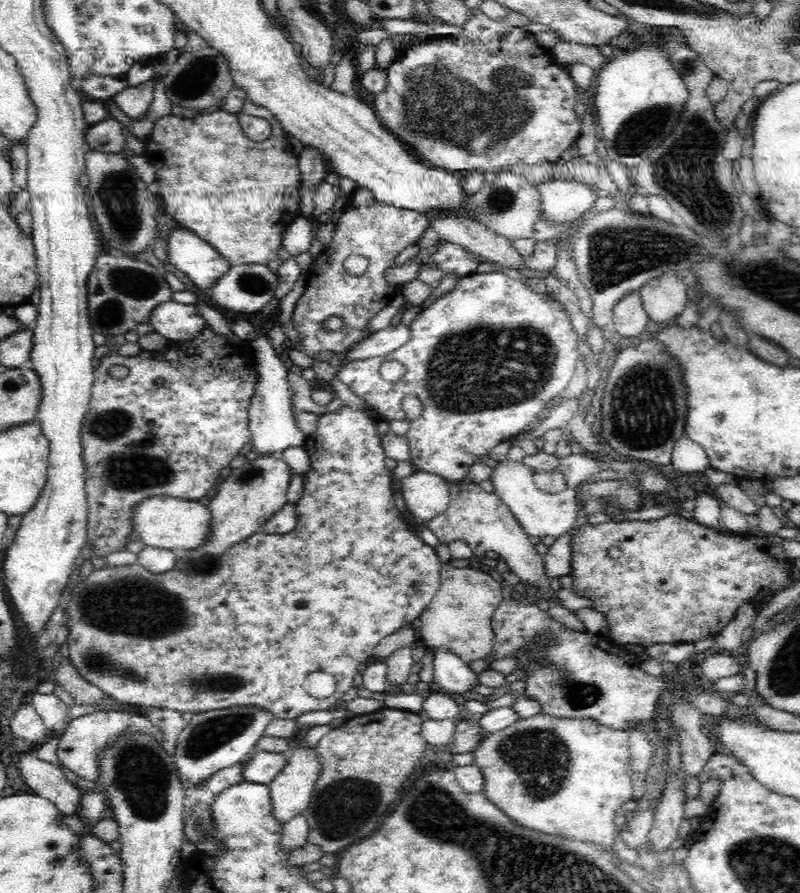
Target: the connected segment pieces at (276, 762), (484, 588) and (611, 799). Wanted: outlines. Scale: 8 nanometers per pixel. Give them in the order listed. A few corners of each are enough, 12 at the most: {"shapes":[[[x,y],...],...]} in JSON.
{"shapes":[[[254,749],[244,762],[246,782],[268,784],[286,766],[290,750]],[[441,563],[420,643],[488,662],[504,599],[485,569]],[[539,713],[486,733],[483,796],[613,851],[627,731]]]}

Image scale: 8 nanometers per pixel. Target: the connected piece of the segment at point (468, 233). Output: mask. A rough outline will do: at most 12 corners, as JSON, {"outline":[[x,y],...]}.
{"outline":[[459,214],[429,220],[438,238],[496,266],[528,268],[510,240]]}

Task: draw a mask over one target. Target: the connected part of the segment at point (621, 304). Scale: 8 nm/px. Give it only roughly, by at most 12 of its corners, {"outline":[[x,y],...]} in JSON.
{"outline":[[640,291],[613,306],[618,334],[636,338],[648,324]]}

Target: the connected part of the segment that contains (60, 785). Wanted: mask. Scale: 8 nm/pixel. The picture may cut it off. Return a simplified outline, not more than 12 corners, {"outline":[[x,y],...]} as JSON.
{"outline":[[16,756],[26,786],[77,815],[83,791],[65,769]]}

